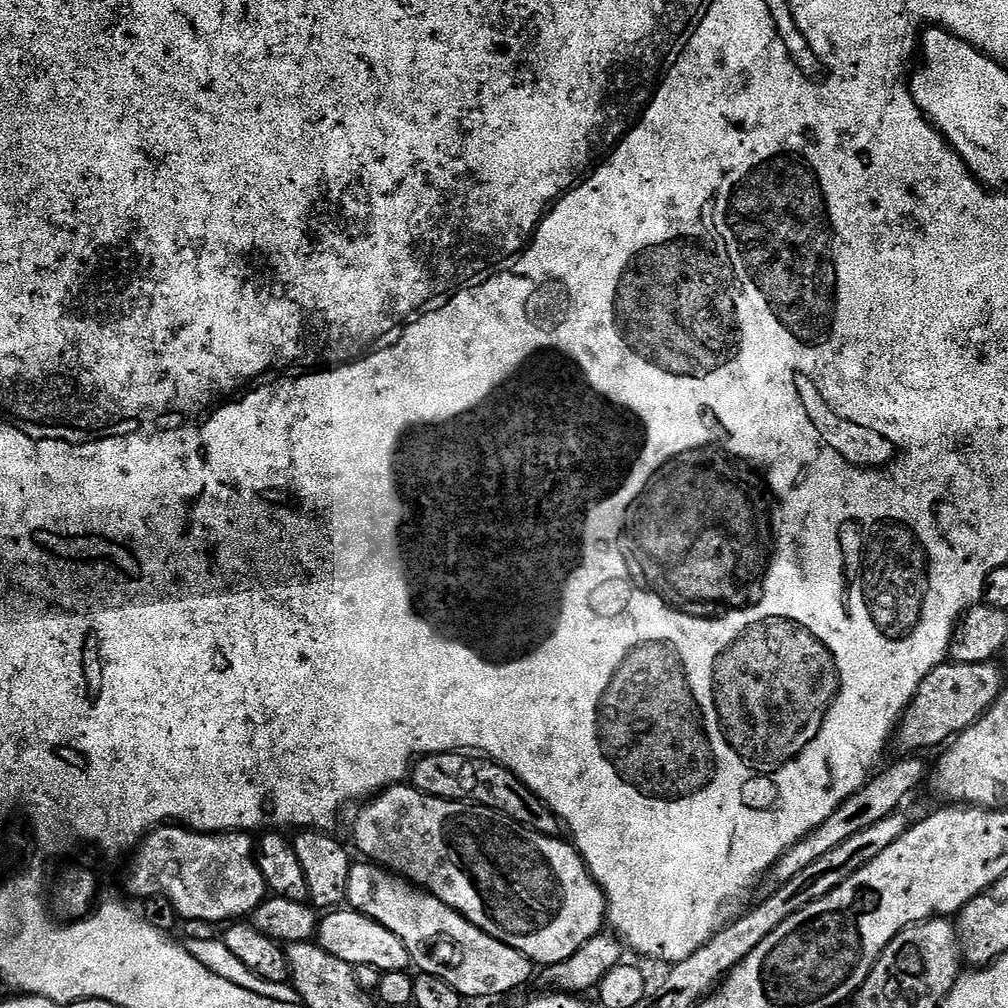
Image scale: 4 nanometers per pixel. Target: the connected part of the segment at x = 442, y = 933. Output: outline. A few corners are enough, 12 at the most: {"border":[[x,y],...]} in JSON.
{"border":[[353,863],[347,903],[462,998],[530,962],[411,880]]}

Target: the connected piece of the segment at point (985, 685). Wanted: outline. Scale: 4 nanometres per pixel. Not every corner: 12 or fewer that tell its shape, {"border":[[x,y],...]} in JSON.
{"border":[[945,662],[922,678],[895,743],[939,749],[991,710],[996,662]]}

